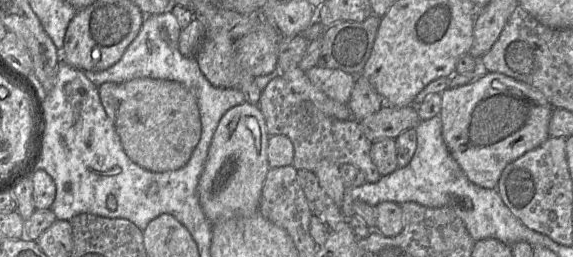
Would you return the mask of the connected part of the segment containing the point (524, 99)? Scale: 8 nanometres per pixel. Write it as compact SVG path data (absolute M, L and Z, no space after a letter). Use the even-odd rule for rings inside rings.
M485 73L476 81L441 93L442 137L453 158L468 179L487 189L497 187L503 169L524 153L543 144L549 137L553 106L538 89L501 73Z

